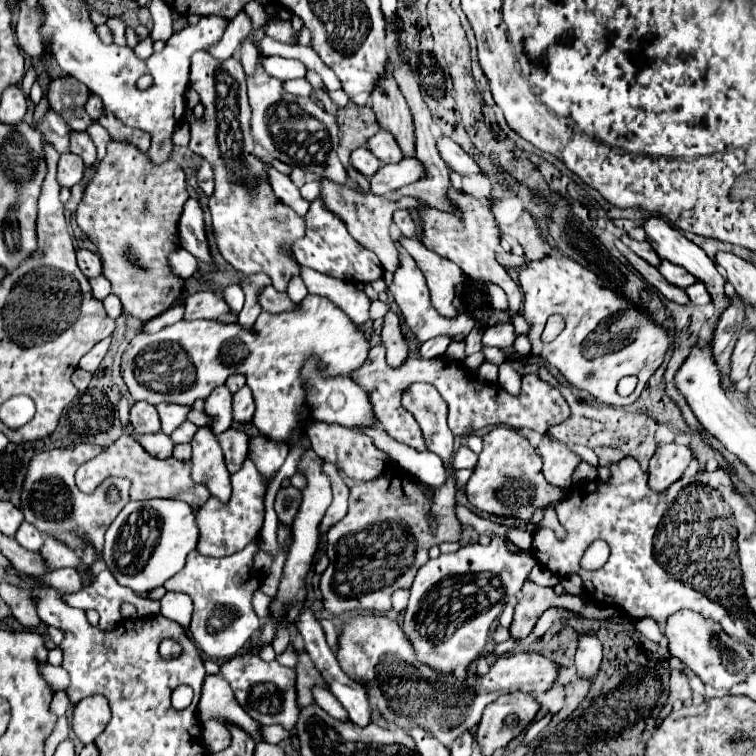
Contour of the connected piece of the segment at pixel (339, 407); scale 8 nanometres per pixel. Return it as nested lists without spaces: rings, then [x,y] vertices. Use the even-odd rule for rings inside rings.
[[[314,358],[306,362],[302,370],[302,378],[308,384],[306,394],[308,394],[308,406],[312,410],[312,416],[322,422],[334,422],[346,428],[360,428],[360,426],[378,426],[374,422],[374,416],[370,414],[370,402],[362,388],[352,382],[348,376],[334,376],[334,378],[322,378],[322,372],[318,370],[318,362]]]

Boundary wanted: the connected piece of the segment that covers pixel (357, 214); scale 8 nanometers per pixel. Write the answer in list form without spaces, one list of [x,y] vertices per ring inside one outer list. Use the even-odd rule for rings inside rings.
[[[322,182],[322,192],[320,192],[320,200],[328,206],[330,212],[338,214],[338,218],[346,224],[348,232],[352,234],[354,240],[358,240],[364,248],[370,248],[372,252],[378,254],[384,270],[388,272],[394,272],[398,268],[398,249],[397,244],[392,240],[389,233],[389,227],[391,225],[392,216],[394,210],[398,208],[410,208],[410,210],[418,210],[418,200],[414,198],[404,198],[400,202],[388,202],[388,196],[374,196],[370,192],[366,194],[358,194],[356,190],[350,190],[348,186],[334,186],[334,182]],[[368,238],[368,240],[364,240]]]

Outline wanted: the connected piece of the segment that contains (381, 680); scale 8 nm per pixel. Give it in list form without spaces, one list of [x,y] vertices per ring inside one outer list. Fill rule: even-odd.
[[[358,616],[348,620],[340,632],[340,648],[336,658],[342,670],[364,684],[368,696],[376,698],[378,712],[384,720],[394,722],[406,730],[424,726],[444,746],[456,742],[464,732],[480,724],[482,710],[510,692],[546,692],[558,678],[558,666],[540,654],[512,654],[498,658],[488,674],[466,674],[460,680],[454,672],[440,672],[418,662],[414,646],[396,620],[388,616]]]

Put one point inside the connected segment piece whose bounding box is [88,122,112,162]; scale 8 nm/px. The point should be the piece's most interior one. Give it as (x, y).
(101, 138)

